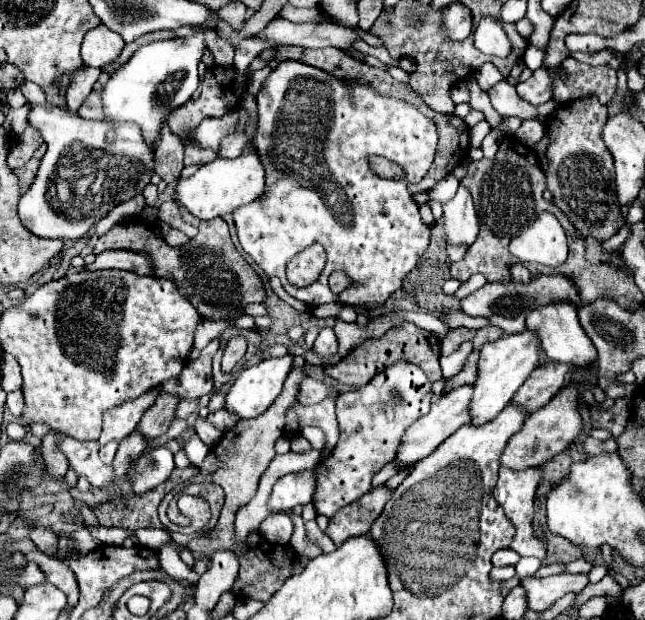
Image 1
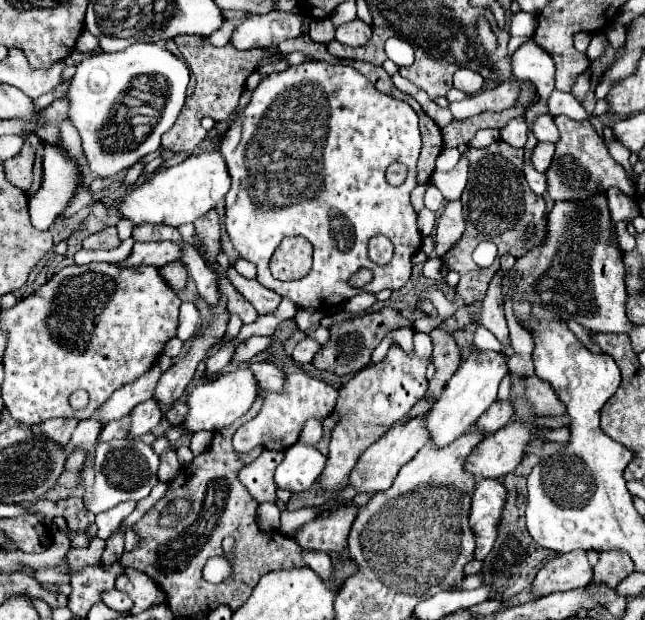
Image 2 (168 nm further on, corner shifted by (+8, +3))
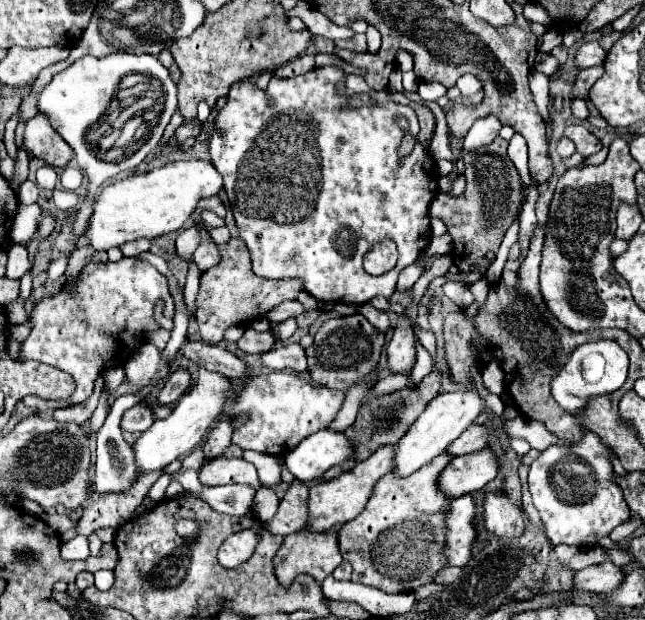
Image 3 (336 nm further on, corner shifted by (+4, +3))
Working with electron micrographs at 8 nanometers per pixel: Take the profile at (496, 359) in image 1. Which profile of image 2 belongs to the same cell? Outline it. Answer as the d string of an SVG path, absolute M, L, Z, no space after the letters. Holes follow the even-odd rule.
M474 350L466 358L466 362L458 368L458 372L450 378L440 398L434 402L426 416L426 426L430 430L430 438L438 446L446 446L454 442L460 434L470 430L476 420L486 412L486 408L496 400L498 386L502 378L508 374L508 358L502 352L490 350Z

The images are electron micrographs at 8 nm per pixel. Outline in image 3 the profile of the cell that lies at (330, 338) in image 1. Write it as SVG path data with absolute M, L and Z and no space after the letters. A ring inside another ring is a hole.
M298 344L292 346L276 346L270 352L260 354L260 360L266 368L270 370L294 370L294 372L306 372L306 356L304 356L304 348L300 348Z

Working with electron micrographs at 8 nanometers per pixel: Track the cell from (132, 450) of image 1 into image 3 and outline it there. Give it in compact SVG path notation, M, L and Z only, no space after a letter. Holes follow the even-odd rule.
M182 368L174 370L168 376L168 380L164 382L164 388L158 394L158 402L160 404L172 404L172 402L176 402L190 388L190 380L192 378L190 378L188 370L182 370Z

